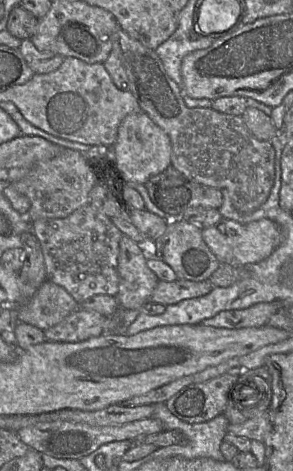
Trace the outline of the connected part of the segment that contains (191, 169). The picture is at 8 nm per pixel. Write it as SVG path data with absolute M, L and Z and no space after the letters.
M119 27L113 34L113 46L110 53L115 53L120 59L128 77L128 90L133 94L137 100L141 110L145 112L150 119L157 124L170 138L171 142L171 165L181 172L184 176L197 183L215 187L218 189L227 189L231 198L232 204L235 209L241 213L251 213L258 209L268 198L274 183L274 165L275 165L275 152L269 140L259 140L246 127L243 119L239 115L231 115L219 112L212 107L188 107L182 98L182 89L174 80L172 80L166 73L164 66L156 54L156 52L144 46L138 40L129 36L124 30Z

